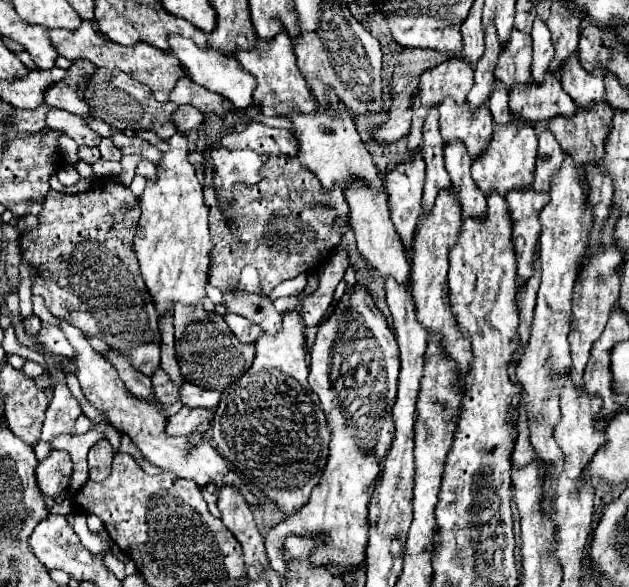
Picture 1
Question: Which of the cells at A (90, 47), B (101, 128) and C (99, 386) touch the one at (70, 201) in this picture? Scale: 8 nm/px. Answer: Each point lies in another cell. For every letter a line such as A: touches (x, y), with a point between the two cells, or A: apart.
A: apart
B: apart
C: touches (74, 325)

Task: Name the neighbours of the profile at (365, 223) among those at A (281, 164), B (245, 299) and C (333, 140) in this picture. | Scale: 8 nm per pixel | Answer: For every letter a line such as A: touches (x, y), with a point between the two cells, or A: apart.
A: touches (347, 204)
B: apart
C: touches (365, 186)

